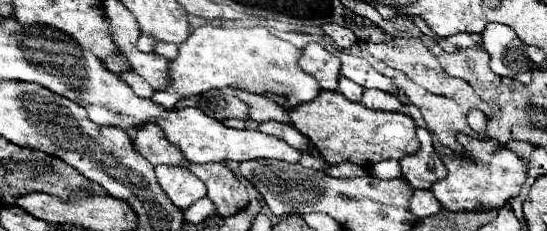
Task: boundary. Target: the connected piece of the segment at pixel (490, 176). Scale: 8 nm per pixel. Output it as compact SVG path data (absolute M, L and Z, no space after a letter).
M458 135L458 141L468 151L472 151L474 157L438 153L448 169L448 175L446 179L436 181L432 185L434 197L448 211L476 211L480 207L506 205L520 191L520 185L526 181L526 173L528 173L526 161L522 161L516 153L508 151L506 147L498 145L494 139L474 139L474 137Z

